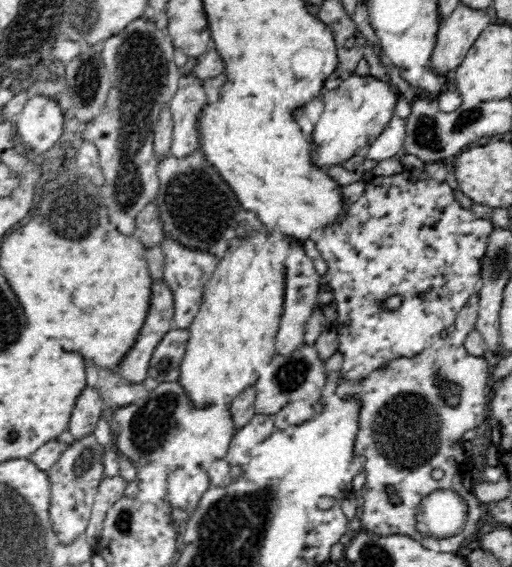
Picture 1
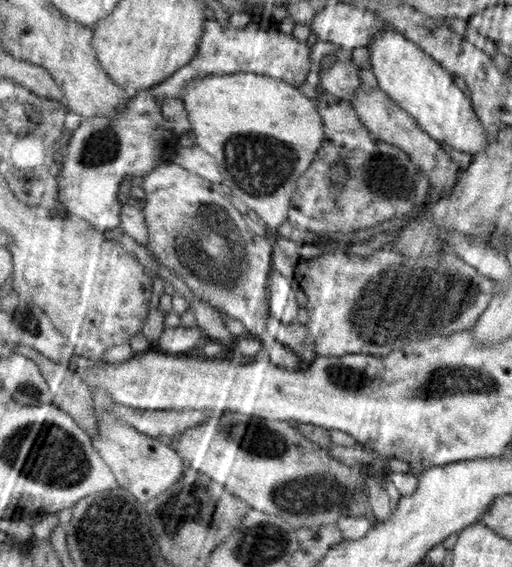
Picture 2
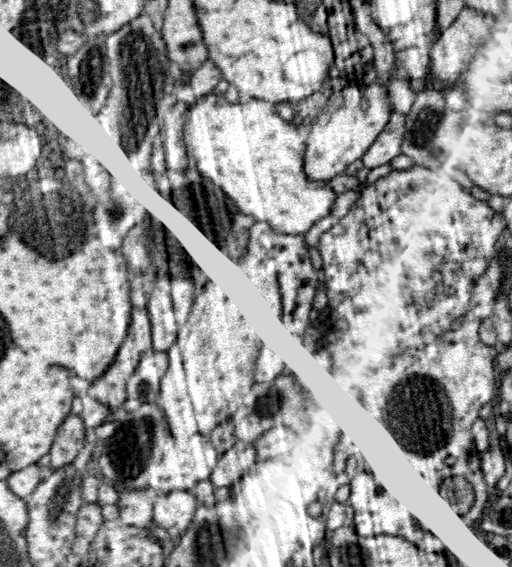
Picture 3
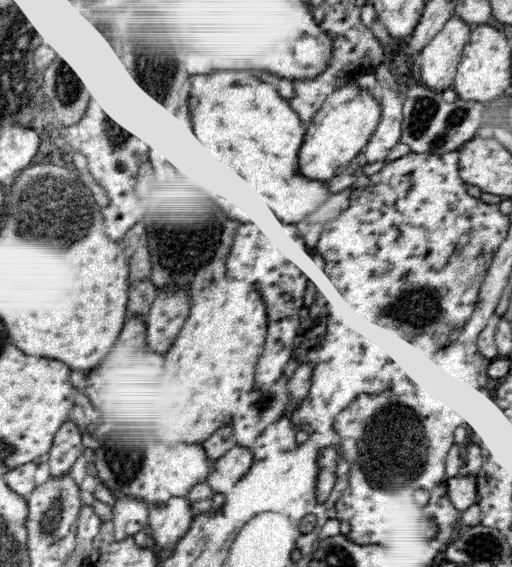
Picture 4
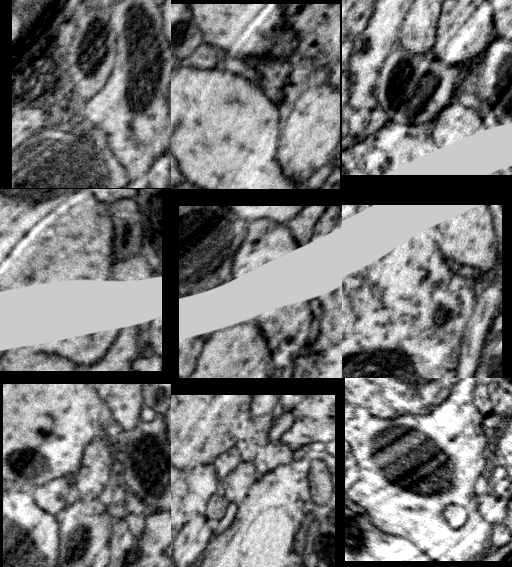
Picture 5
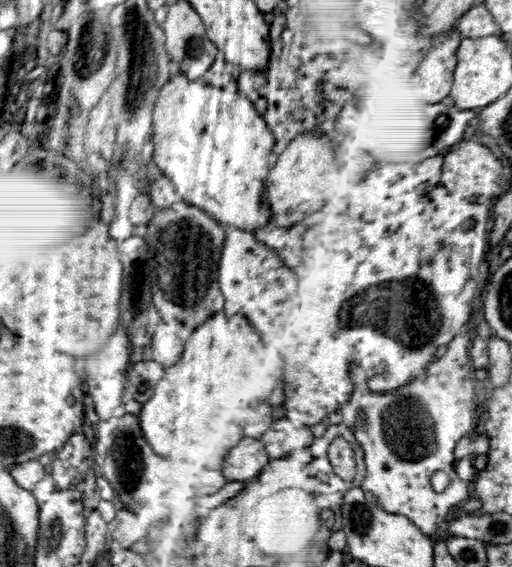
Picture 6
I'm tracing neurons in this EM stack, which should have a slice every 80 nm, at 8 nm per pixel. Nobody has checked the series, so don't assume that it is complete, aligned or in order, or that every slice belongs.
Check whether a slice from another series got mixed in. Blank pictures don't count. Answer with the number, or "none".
2

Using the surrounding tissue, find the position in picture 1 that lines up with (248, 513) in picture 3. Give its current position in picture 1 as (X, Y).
(260, 492)

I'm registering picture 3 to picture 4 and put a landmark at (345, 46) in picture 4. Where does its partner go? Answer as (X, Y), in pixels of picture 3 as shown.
(340, 56)

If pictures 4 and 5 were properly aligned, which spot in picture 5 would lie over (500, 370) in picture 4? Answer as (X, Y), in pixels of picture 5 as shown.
(499, 419)

